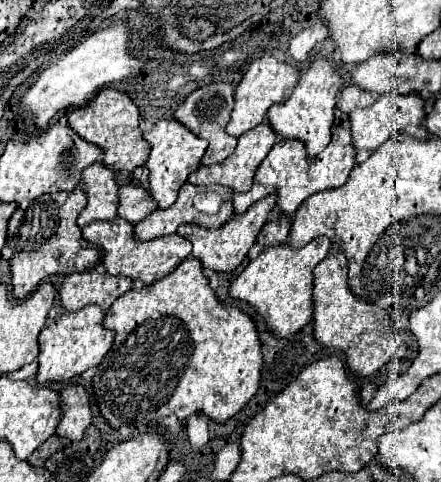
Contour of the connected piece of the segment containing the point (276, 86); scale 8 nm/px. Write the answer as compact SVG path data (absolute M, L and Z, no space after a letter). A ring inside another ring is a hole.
M265 54L259 60L255 60L249 66L247 74L243 76L243 80L235 88L235 108L233 108L231 120L227 124L227 134L237 138L237 136L245 134L247 130L259 126L265 120L265 114L273 104L285 102L291 96L291 90L297 86L297 82L299 82L299 72L291 64L279 62L269 54Z

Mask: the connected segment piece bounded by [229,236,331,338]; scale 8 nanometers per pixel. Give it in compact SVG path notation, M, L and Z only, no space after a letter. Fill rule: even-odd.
M323 236L315 238L313 242L309 242L299 250L293 250L289 246L271 246L271 250L263 250L233 280L229 296L233 300L247 302L265 320L267 330L275 334L275 338L287 338L311 322L313 268L329 254L329 250L331 250L331 240Z

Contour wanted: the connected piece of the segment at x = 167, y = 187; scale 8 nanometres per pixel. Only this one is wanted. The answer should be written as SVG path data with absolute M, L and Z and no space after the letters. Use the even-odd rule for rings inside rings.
M173 118L159 120L157 124L153 124L153 128L149 132L143 134L143 138L151 144L151 152L147 158L147 168L149 168L147 190L149 190L151 198L157 202L157 208L169 208L175 202L177 192L185 184L187 176L199 168L201 156L207 150L207 142L203 142L203 138L197 138L195 134L191 134L185 126L181 126Z

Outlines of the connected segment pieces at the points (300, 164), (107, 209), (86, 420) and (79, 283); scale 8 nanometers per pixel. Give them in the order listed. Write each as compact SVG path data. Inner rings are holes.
M337 110L335 112L335 124L333 124L333 140L323 150L323 154L319 158L315 158L315 162L307 162L299 142L277 140L275 146L271 148L271 152L267 154L267 158L257 168L251 190L241 192L241 194L233 194L233 214L245 214L247 208L253 202L263 200L269 194L277 194L277 204L275 206L279 208L281 214L291 216L299 208L299 204L305 198L309 198L311 194L343 186L347 182L349 172L353 170L353 166L355 166L355 148L351 146L349 116L343 114L341 110Z
M101 162L87 166L81 172L79 188L87 194L87 206L77 218L77 224L83 228L95 220L115 218L115 198L119 196L119 186L115 182L115 172L105 168Z
M67 386L59 396L59 406L61 420L55 434L61 438L69 438L71 442L79 442L85 428L91 424L89 394L83 386Z
M93 268L65 276L59 288L59 304L67 312L77 312L87 304L97 304L103 312L107 312L119 296L131 290L131 286L133 282L129 278L109 276Z

